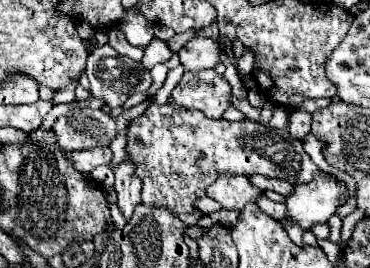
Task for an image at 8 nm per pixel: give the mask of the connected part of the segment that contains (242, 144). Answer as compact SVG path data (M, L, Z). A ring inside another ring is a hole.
M152 103L140 117L136 117L128 125L126 133L126 155L134 165L134 175L142 179L142 203L146 207L160 207L178 217L184 225L196 225L204 213L194 207L196 199L206 195L206 189L220 175L266 175L288 179L288 183L308 183L314 171L320 171L308 153L302 149L302 143L288 135L288 129L274 129L270 125L262 125L258 121L242 119L242 121L226 121L226 119L208 119L200 111L188 111L176 107L174 103L156 105Z

